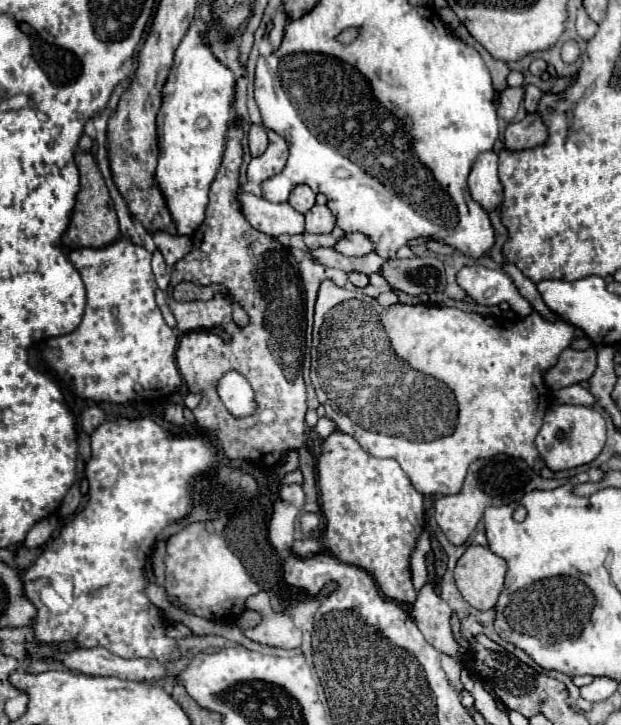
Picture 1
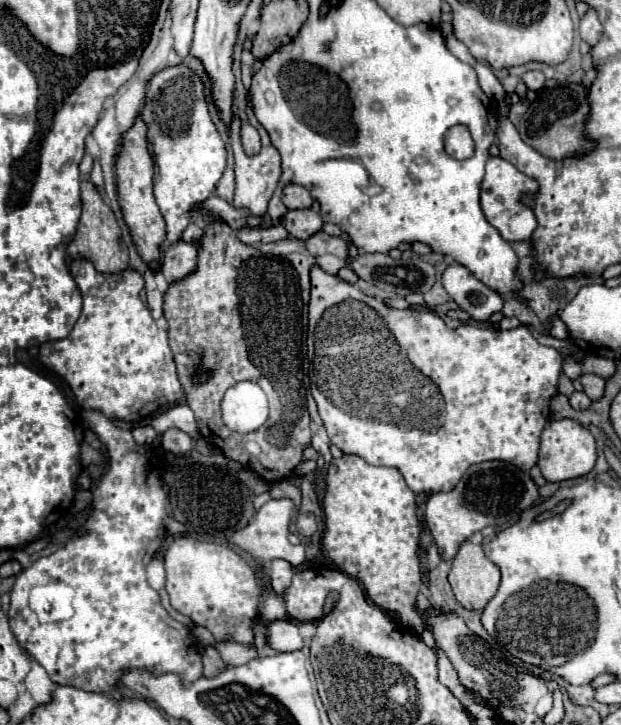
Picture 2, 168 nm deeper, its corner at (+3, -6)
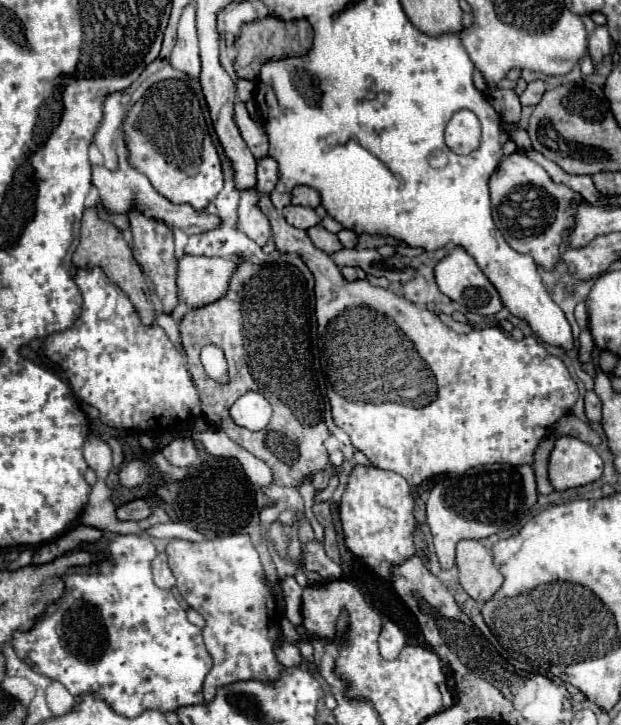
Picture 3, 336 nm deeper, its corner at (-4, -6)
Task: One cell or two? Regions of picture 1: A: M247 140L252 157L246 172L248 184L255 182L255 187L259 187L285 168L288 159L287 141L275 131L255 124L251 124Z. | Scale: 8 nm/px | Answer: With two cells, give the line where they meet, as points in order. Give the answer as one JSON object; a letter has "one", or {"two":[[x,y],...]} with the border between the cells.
{"A":{"two":[[266,129],[267,146],[259,155],[252,158]]}}

